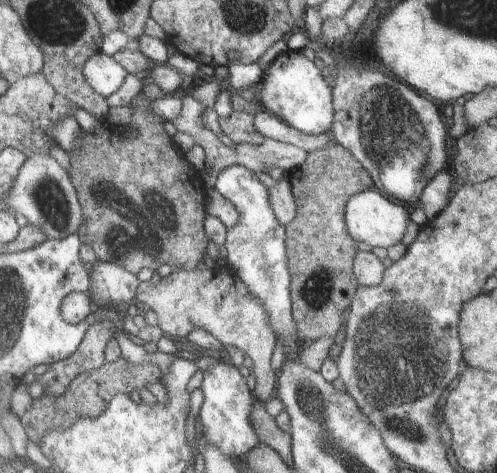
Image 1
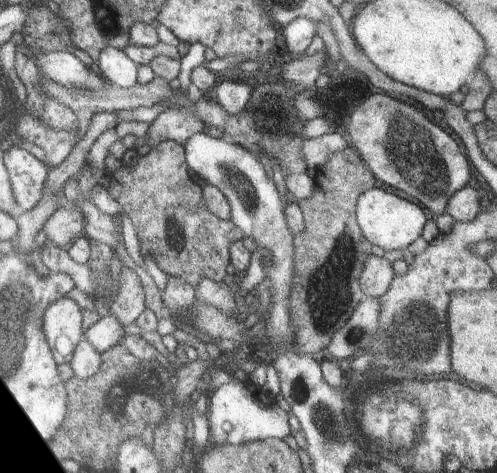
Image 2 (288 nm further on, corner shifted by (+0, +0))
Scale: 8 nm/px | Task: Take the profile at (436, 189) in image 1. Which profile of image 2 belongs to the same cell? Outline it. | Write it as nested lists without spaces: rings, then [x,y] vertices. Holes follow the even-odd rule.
[[[477,184],[465,186],[459,192],[455,192],[445,210],[445,214],[449,214],[455,222],[461,224],[473,222],[479,212],[481,212],[481,190]]]

